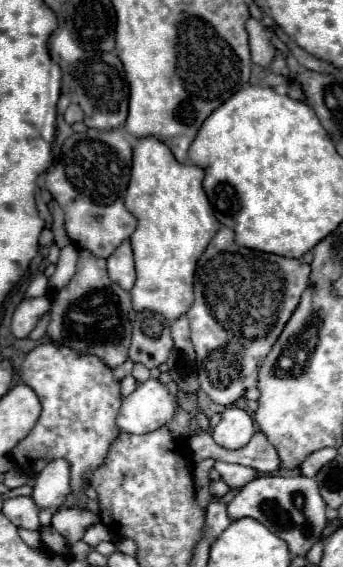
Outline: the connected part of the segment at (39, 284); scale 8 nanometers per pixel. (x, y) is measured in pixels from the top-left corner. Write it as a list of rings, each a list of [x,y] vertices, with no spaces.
[[[39,274],[30,282],[23,298],[35,298],[43,296],[48,289],[48,278],[45,274]]]

